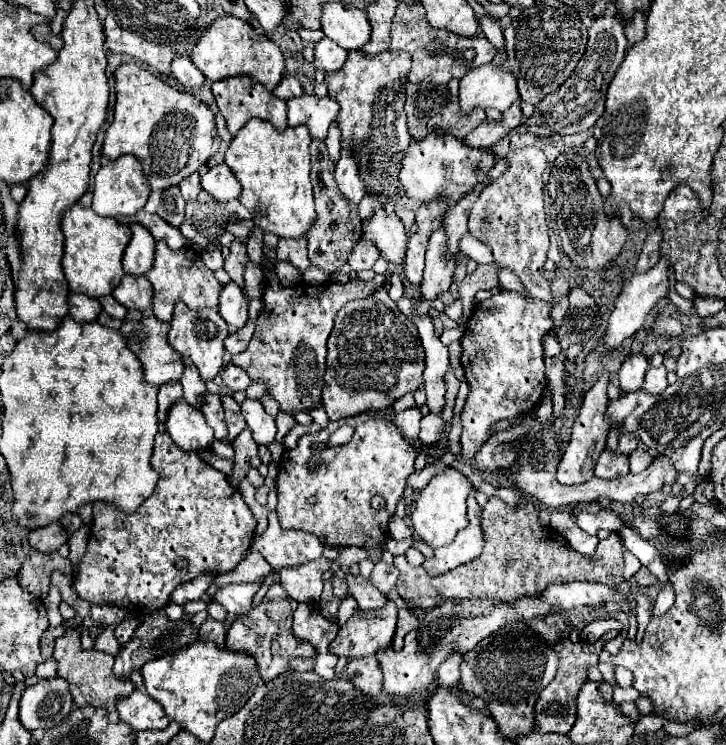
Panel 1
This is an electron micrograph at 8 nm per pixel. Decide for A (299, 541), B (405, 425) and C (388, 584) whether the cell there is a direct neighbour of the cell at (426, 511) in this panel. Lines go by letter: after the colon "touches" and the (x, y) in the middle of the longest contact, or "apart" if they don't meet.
A: apart
B: apart
C: apart

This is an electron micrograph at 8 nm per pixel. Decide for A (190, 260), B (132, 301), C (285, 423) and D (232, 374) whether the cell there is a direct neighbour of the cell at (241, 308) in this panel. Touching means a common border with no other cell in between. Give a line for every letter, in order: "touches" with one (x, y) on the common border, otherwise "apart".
A: touches (218, 296)
B: apart
C: apart
D: apart

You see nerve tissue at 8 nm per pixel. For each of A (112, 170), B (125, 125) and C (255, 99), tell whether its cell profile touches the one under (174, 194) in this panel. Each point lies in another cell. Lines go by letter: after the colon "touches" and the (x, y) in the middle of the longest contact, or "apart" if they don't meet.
A: touches (146, 200)
B: touches (164, 188)
C: apart

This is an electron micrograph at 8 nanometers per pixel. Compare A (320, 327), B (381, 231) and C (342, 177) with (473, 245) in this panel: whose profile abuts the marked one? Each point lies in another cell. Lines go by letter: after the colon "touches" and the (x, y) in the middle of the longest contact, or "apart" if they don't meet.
A: apart
B: apart
C: apart

